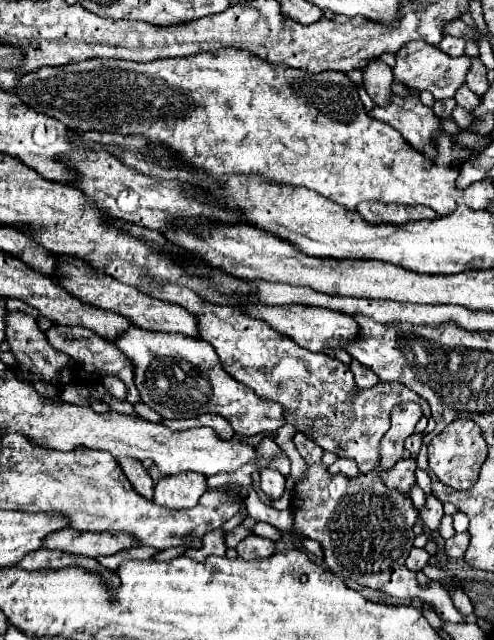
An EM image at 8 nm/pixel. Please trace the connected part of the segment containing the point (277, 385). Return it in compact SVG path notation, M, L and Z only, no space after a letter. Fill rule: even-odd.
M149 283L149 285L139 285L137 289L145 295L149 295L149 297L179 305L179 307L187 309L191 315L195 315L197 321L199 321L199 325L197 325L199 327L199 337L213 345L215 353L219 355L219 359L223 363L223 369L229 375L233 375L239 383L251 387L259 397L281 403L283 417L285 417L287 423L295 425L299 433L309 435L325 451L331 451L337 457L355 459L361 473L377 469L377 465L379 465L379 441L390 428L391 409L400 403L400 399L411 399L411 401L419 403L421 409L423 409L423 415L431 417L427 401L419 399L419 395L415 395L415 391L411 391L407 387L399 387L399 383L383 383L383 381L379 381L371 389L357 389L357 385L353 383L353 373L349 371L347 365L343 365L337 359L331 359L323 353L313 353L313 351L307 351L307 349L295 345L295 341L279 335L277 331L267 327L263 321L249 319L237 307L215 305L215 303L199 297L189 287L173 285L173 283Z

